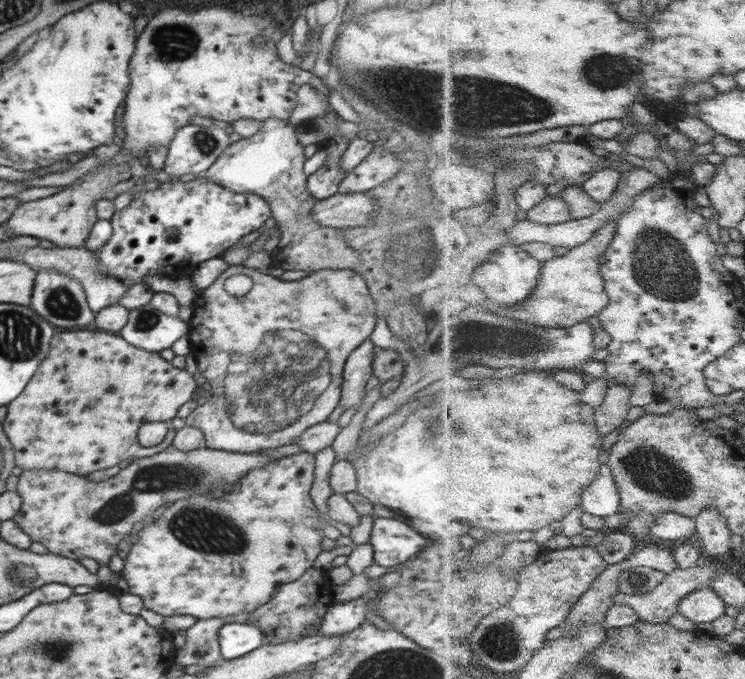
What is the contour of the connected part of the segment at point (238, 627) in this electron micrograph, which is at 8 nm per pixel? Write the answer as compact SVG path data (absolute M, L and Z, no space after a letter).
M228 623L219 628L218 642L224 660L230 660L263 645L263 634L257 626Z

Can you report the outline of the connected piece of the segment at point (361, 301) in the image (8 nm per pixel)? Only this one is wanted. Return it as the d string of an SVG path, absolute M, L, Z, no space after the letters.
M232 265L226 269L220 276L203 291L198 293L193 302L193 316L189 323L189 344L190 350L197 361L198 374L207 378L207 386L212 388L213 394L206 399L204 404L197 406L184 420L185 426L192 426L200 429L204 433L205 444L208 448L214 450L225 450L228 452L249 453L264 451L286 444L295 444L300 435L307 429L316 424L324 422L341 399L341 384L343 383L343 366L348 355L358 348L371 335L376 326L376 305L364 276L357 270L330 270L322 269L314 271L308 276L296 281L284 281L269 275L267 272L259 269L246 268L246 276L252 278L254 286L246 296L229 295L224 288L224 283L228 276L234 274L244 274L244 265Z

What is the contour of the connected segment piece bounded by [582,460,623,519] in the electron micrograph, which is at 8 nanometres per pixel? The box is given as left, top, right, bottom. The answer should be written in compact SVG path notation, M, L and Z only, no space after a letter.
M605 460L600 476L589 486L583 494L582 506L584 510L603 517L614 516L622 510L622 497L617 485L612 467Z

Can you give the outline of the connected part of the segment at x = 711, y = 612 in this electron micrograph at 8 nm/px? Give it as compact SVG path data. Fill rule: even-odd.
M710 586L697 590L684 599L678 614L700 624L719 620L726 615L726 610L728 610L726 600L713 586Z

